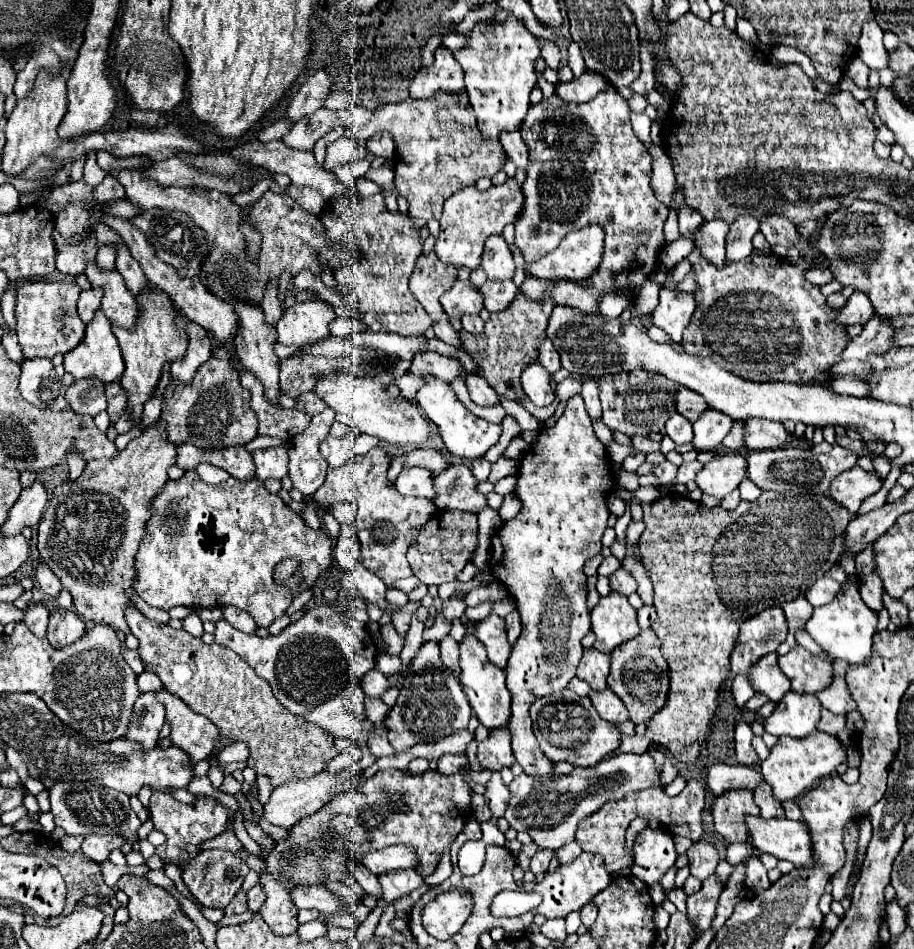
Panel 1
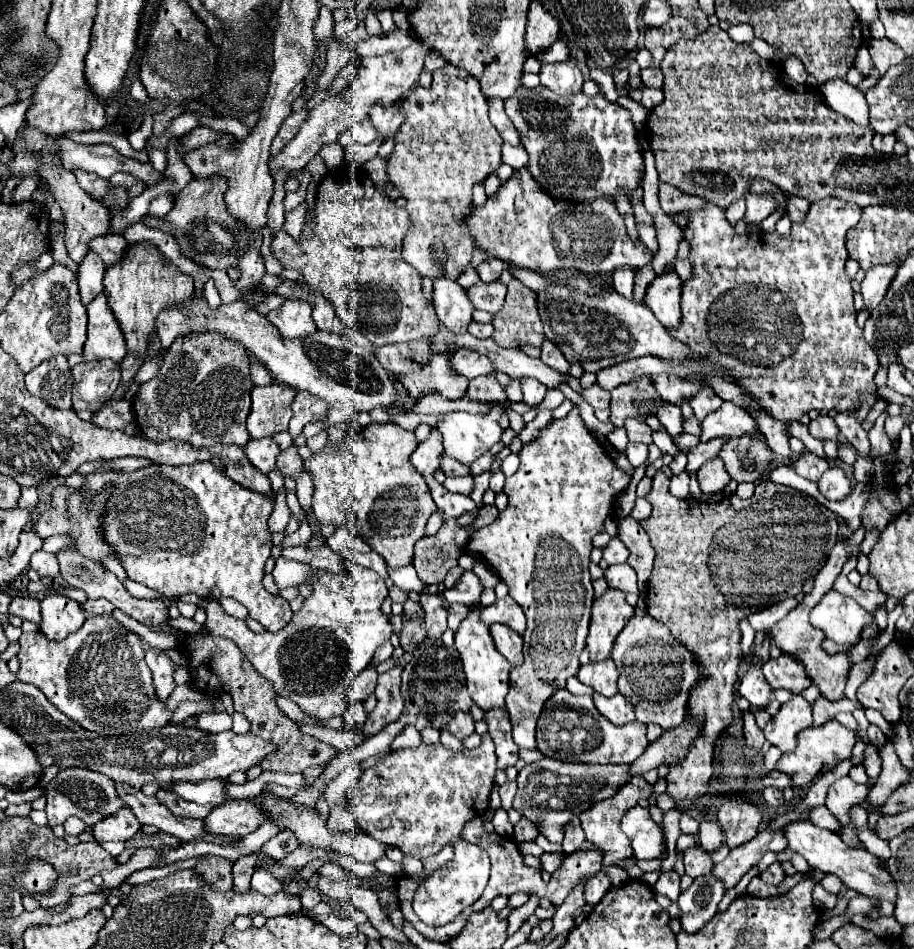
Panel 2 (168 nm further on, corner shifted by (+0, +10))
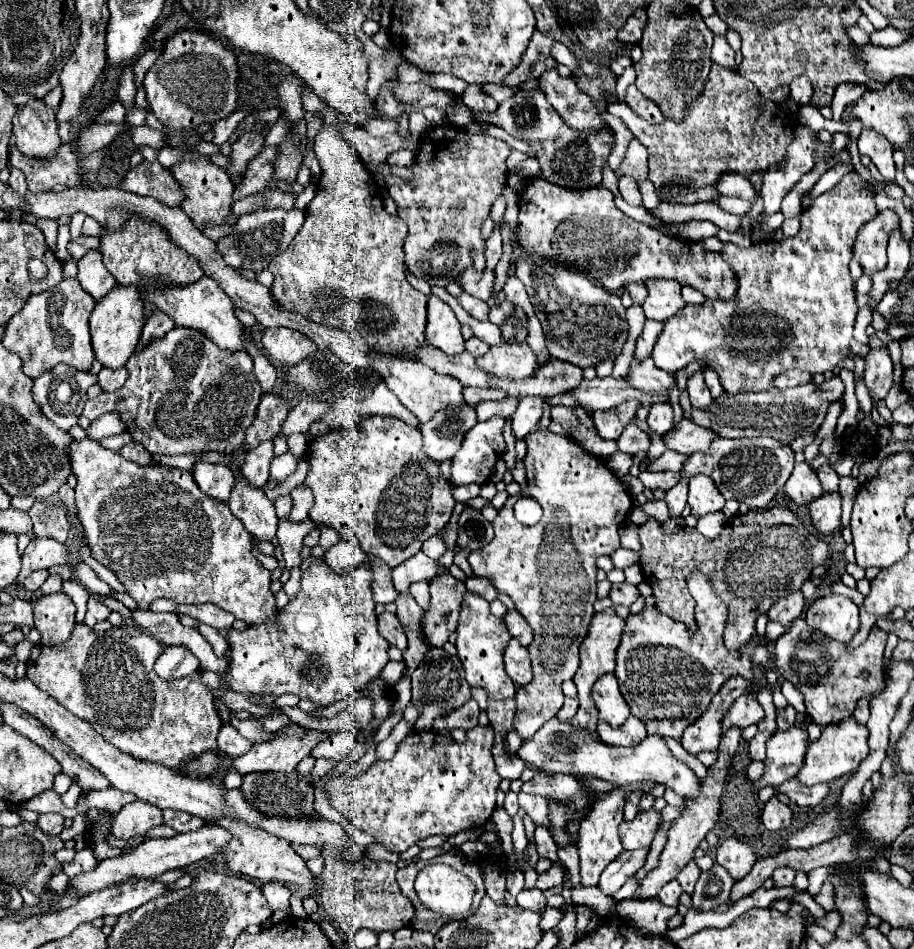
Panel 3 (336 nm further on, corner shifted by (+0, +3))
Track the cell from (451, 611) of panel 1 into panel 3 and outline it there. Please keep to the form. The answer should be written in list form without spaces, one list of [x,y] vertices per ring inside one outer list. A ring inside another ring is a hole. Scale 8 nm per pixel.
[[[477,576],[467,578],[467,580],[465,580],[465,586],[467,586],[469,592],[479,594],[479,596],[483,596],[483,598],[489,600],[489,602],[493,602],[493,600],[499,596],[497,588],[493,588],[493,582],[491,582],[489,578],[477,578]]]

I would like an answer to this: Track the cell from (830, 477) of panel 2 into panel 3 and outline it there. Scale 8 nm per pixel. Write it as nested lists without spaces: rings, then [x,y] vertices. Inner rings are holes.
[[[839,492],[823,494],[815,502],[811,502],[809,516],[811,516],[815,530],[821,536],[833,534],[841,524],[841,494]]]

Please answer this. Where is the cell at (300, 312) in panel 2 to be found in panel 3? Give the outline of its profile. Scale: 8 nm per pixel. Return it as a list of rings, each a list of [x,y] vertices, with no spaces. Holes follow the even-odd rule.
[[[267,328],[261,342],[269,352],[269,358],[285,366],[295,366],[317,352],[313,342],[309,342],[301,332],[289,328]]]

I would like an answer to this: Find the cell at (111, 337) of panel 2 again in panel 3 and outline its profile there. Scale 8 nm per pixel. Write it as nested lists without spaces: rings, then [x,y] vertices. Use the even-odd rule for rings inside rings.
[[[117,284],[101,302],[97,302],[89,320],[97,360],[111,370],[123,368],[131,358],[131,354],[137,350],[143,322],[145,322],[145,302],[141,298],[139,288]]]

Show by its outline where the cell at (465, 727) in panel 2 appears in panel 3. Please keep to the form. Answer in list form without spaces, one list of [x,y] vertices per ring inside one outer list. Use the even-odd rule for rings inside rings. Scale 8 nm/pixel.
[[[471,698],[467,704],[463,704],[461,708],[455,708],[451,710],[449,714],[437,718],[433,722],[433,728],[443,732],[443,730],[451,730],[451,728],[461,728],[461,730],[467,730],[467,728],[473,728],[477,726],[479,722],[479,704]]]

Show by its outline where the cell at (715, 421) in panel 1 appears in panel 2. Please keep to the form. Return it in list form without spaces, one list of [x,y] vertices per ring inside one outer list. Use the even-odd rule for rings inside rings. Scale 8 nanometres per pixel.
[[[701,389],[699,393],[695,393],[689,401],[697,421],[701,423],[709,413],[713,413],[713,409],[719,409],[723,405],[723,399],[715,395],[713,389]]]

